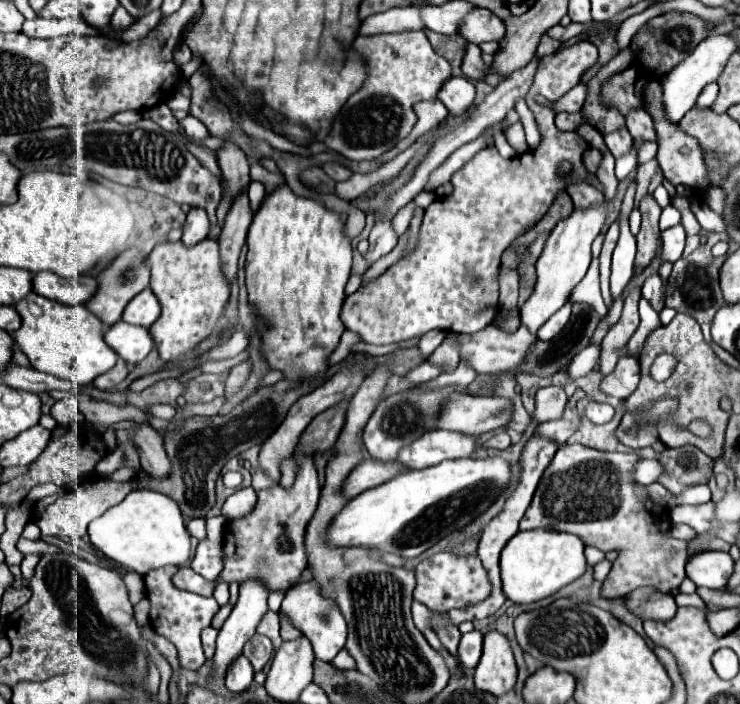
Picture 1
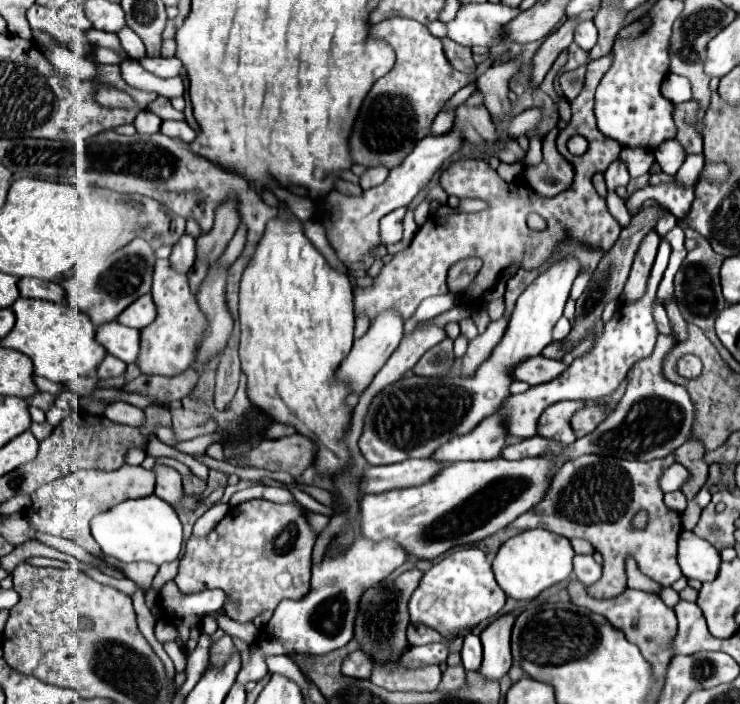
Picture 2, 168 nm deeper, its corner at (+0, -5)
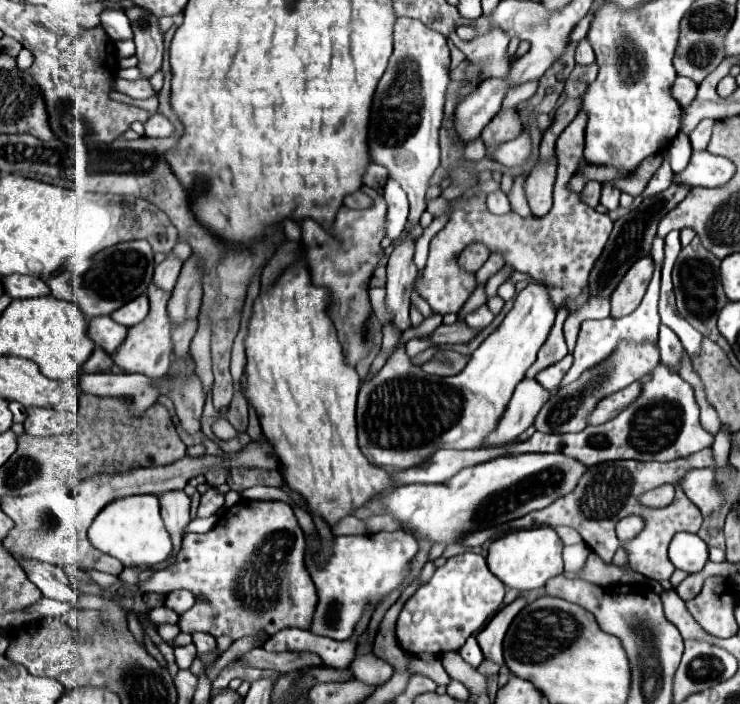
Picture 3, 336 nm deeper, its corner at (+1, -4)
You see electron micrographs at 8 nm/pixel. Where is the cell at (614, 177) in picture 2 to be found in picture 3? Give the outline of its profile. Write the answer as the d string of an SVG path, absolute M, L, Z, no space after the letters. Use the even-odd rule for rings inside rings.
M603 185L603 191L601 191L601 205L607 207L607 211L613 211L619 207L619 195L621 191L611 187L611 185Z

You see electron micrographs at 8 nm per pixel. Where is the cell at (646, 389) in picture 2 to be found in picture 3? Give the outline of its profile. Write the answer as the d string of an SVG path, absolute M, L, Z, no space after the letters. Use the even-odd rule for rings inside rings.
M659 363L651 373L651 379L643 383L641 397L625 411L621 411L621 415L615 419L603 425L587 425L583 431L567 435L547 435L535 431L531 439L515 443L511 447L511 453L563 453L591 467L617 459L673 461L711 447L713 441L715 435L705 431L699 423L699 405L695 401L693 387L677 373L669 371L663 363Z

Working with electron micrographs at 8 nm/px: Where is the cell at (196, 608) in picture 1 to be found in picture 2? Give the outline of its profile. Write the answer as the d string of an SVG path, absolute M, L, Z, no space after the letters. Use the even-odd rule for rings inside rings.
M174 580L166 582L160 590L160 606L164 608L164 616L178 630L176 642L186 652L192 654L198 638L200 638L200 620L216 612L224 604L224 592L220 590L204 590L198 594L182 594Z

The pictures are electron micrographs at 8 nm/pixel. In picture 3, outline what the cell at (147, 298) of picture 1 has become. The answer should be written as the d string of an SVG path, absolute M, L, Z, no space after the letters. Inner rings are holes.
M139 295L139 299L133 299L131 303L123 305L119 311L113 311L111 319L115 319L125 327L133 327L141 323L147 317L147 313L149 313L149 299L147 295Z

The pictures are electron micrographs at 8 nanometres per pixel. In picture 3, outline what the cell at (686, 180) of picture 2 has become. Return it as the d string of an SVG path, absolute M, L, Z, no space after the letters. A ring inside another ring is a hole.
M703 119L699 123L699 127L695 131L691 131L689 139L691 139L693 149L705 149L707 147L707 143L711 139L711 127L713 127L713 123L715 123L713 119Z

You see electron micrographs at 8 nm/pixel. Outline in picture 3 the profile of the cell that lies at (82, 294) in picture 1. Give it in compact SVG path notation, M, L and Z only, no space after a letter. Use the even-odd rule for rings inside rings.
M7 275L7 277L3 277L3 289L11 299L27 299L27 297L49 295L49 287L39 277L29 277L29 275Z

